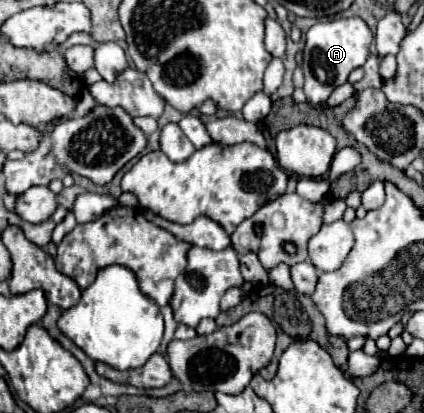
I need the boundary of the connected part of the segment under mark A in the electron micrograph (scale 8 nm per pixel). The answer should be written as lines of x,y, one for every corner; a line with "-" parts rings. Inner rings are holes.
360,17
321,18
306,33
306,47
302,61
302,71
306,77
304,93
308,97
308,103
314,107
324,105
330,93
338,85
346,83
350,71
364,65
364,61
370,55
370,43
374,37
370,27

